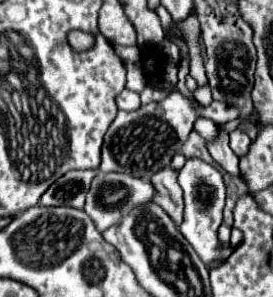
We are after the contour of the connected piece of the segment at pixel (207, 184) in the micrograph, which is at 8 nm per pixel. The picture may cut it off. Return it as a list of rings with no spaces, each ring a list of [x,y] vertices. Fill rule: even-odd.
[[[191,158],[185,162],[185,166],[179,170],[179,186],[183,188],[183,198],[185,198],[185,214],[183,222],[179,224],[181,234],[187,238],[187,242],[195,248],[199,258],[207,268],[211,268],[213,262],[225,262],[233,248],[231,246],[221,246],[217,238],[217,230],[223,222],[223,206],[225,206],[225,184],[223,176],[219,170],[209,166],[203,160]]]

